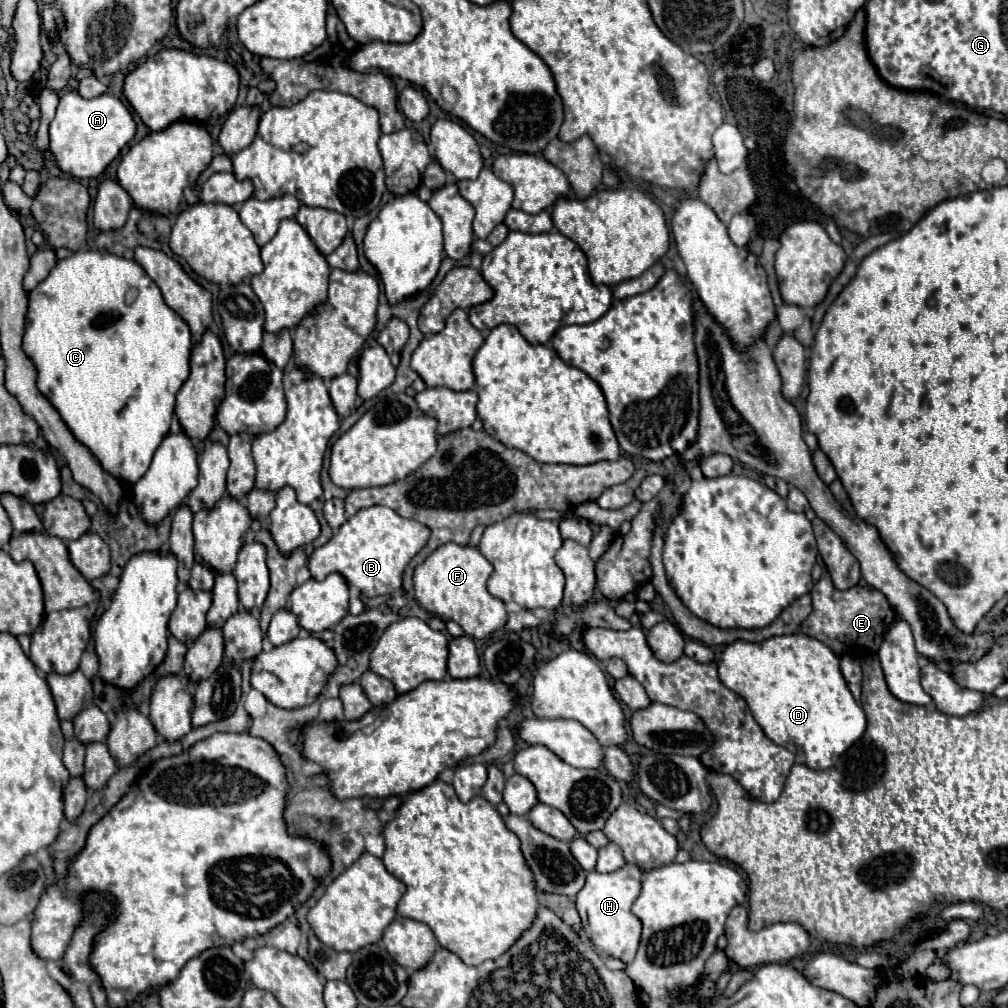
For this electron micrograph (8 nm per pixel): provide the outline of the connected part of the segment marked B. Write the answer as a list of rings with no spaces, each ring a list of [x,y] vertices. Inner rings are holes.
[[[388,506],[362,508],[350,520],[346,520],[338,528],[338,532],[334,532],[332,538],[324,546],[314,548],[314,552],[308,558],[308,570],[310,570],[314,580],[324,580],[328,574],[338,572],[338,574],[342,574],[348,580],[350,586],[356,586],[364,596],[392,594],[392,592],[402,588],[402,572],[404,572],[406,564],[410,562],[410,558],[424,548],[428,536],[430,536],[430,532],[428,532],[428,528],[424,528],[424,524],[420,524],[416,520],[402,518],[400,514],[396,514]]]

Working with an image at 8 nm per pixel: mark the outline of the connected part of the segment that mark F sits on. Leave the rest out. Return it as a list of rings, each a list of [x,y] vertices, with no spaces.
[[[446,542],[416,566],[412,576],[414,594],[422,608],[426,608],[434,616],[440,616],[442,620],[458,622],[464,628],[466,636],[488,638],[492,632],[500,630],[506,624],[504,602],[494,598],[486,590],[486,580],[490,578],[490,574],[492,564],[480,554],[478,548]]]

